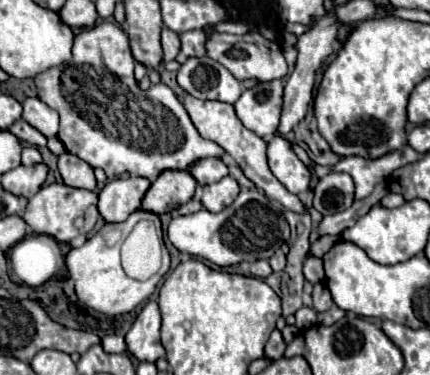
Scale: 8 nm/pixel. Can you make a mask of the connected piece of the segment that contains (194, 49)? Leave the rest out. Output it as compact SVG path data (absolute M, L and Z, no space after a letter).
M203 30L183 32L183 34L179 34L179 40L181 40L181 52L175 58L179 64L183 64L191 56L197 56L197 58L205 56L205 34L203 34Z

